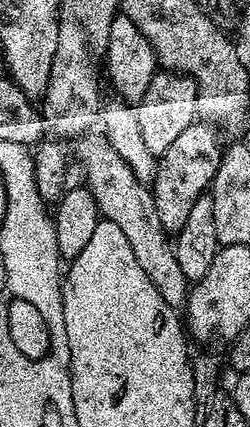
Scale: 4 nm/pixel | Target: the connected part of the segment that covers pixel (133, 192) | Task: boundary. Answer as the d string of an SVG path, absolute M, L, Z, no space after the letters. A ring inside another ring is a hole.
M87 132L77 142L78 157L86 161L85 188L94 196L99 214L124 231L124 239L128 239L128 247L132 247L132 255L136 255L136 263L144 267L144 275L152 279L152 287L160 291L164 303L168 303L175 311L181 310L186 303L188 282L184 271L180 271L180 263L176 263L173 244L168 240L160 217L156 215L153 192L147 182L136 179L132 167L128 167L128 163L116 155L116 147L108 143L105 135L93 132Z

